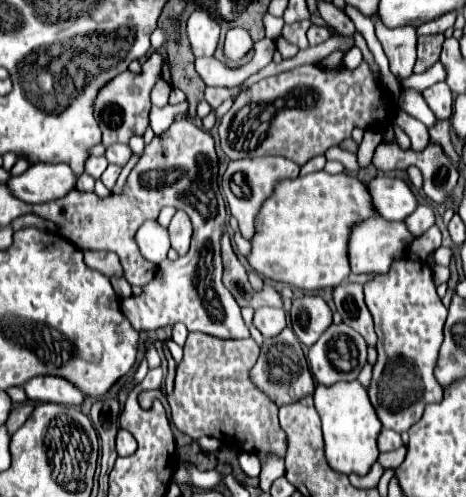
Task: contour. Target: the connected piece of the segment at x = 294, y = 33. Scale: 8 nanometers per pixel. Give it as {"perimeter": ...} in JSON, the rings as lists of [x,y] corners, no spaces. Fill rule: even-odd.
{"perimeter":[[[301,20],[301,22],[295,22],[295,24],[285,24],[283,26],[283,38],[291,44],[295,44],[299,50],[305,50],[309,48],[309,42],[307,42],[307,28],[311,26],[311,20]]]}

